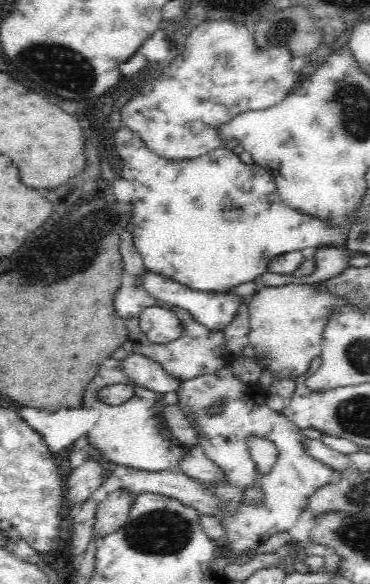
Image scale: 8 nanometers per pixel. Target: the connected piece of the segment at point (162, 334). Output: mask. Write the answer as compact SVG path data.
M147 307L140 315L140 329L152 342L164 343L178 339L183 332L181 319L169 307Z

